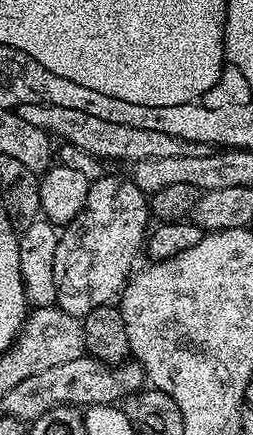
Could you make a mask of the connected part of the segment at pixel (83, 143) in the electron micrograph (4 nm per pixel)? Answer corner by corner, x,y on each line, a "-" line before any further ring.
21,104
17,107
21,119
26,124
43,129
47,135
54,136
64,143
80,146
100,160
111,162
127,162
164,159
166,157
209,156
212,147
206,142
190,142
177,136
169,136
169,132
153,132
153,128
129,128
129,124
113,124
113,120
101,120
101,116
93,116
89,112
77,112
77,108
61,108
49,104

